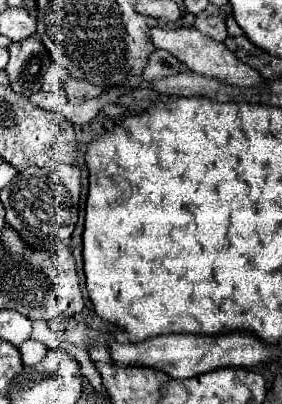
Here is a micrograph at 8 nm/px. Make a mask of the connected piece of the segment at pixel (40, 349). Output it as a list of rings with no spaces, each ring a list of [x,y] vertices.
[[[26,340],[26,344],[22,344],[22,348],[20,348],[20,354],[22,354],[24,364],[36,364],[44,358],[46,350],[48,350],[46,344],[36,342],[36,340]]]

